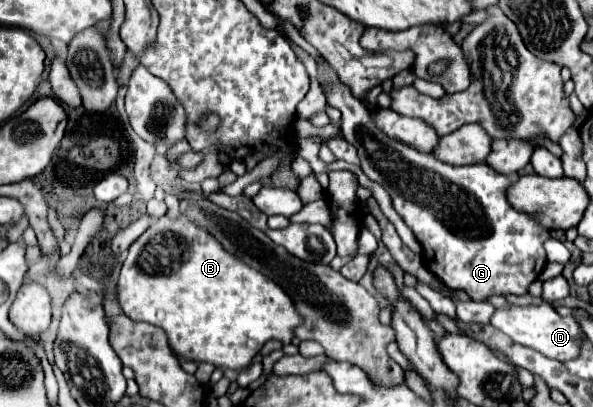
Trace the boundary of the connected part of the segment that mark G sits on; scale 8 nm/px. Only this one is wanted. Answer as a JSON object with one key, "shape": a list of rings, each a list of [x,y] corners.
{"shape":[[[326,60],[318,62],[318,82],[326,96],[328,106],[342,112],[340,130],[344,138],[358,148],[362,172],[370,180],[382,184],[384,190],[390,194],[394,210],[420,242],[424,250],[422,258],[430,268],[430,272],[434,272],[448,288],[466,290],[470,298],[476,302],[484,302],[490,296],[528,294],[528,286],[540,276],[540,272],[546,266],[544,240],[550,238],[550,232],[544,230],[540,224],[536,224],[536,220],[528,218],[524,212],[518,212],[508,204],[506,188],[510,186],[510,178],[498,174],[484,162],[470,166],[450,166],[436,160],[432,154],[424,154],[408,144],[388,138],[384,132],[376,130],[368,106],[352,96],[348,86],[340,82],[340,78]]]}

